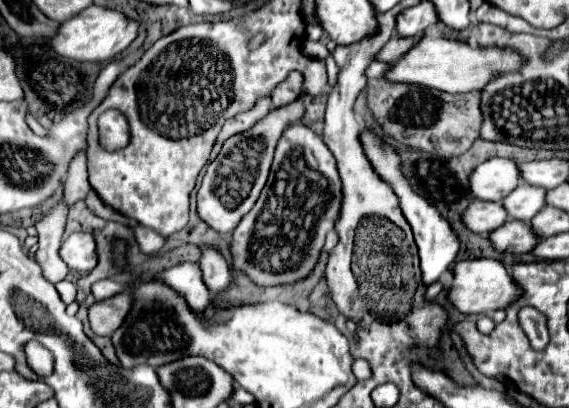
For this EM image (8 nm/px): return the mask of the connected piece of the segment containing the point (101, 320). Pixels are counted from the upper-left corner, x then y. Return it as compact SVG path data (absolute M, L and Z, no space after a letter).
M129 292L115 294L107 300L95 302L89 308L89 324L91 330L99 336L111 336L127 318L133 306L133 296Z

